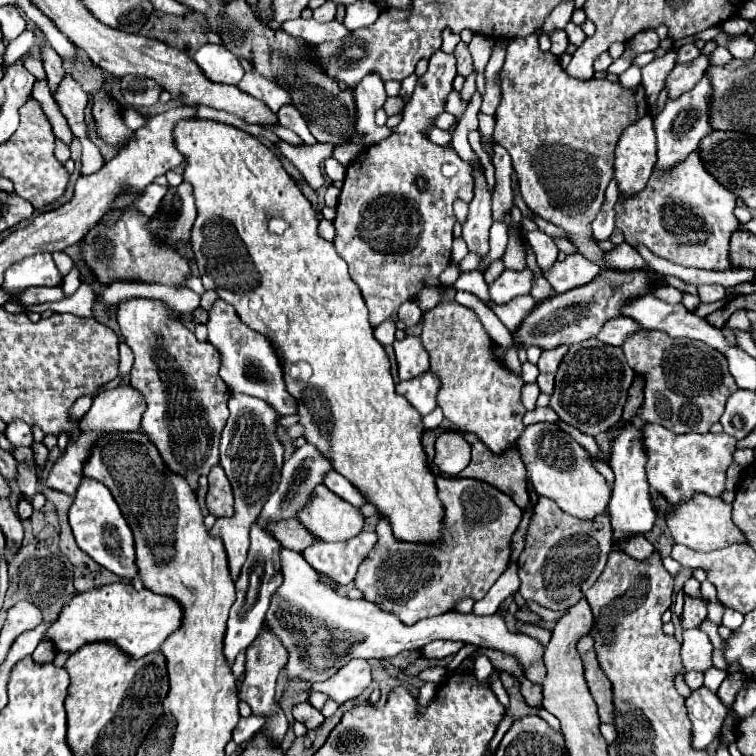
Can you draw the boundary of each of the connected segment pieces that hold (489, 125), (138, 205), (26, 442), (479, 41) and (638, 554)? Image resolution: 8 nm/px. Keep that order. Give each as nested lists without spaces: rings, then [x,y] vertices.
[[[479,112],[478,121],[479,121],[478,131],[481,134],[482,147],[484,151],[488,154],[490,160],[492,161],[491,151],[487,144],[493,141],[495,117],[494,115],[487,115]]]
[[[151,183],[149,187],[145,187],[145,189],[139,193],[139,197],[131,203],[131,207],[135,207],[137,211],[141,211],[141,213],[147,215],[147,217],[153,217],[155,211],[157,211],[157,207],[159,207],[159,201],[161,201],[161,197],[163,197],[165,193],[167,193],[165,187],[159,187],[157,183]]]
[[[13,421],[7,425],[5,437],[15,445],[15,447],[31,447],[33,445],[33,433],[31,427],[23,421]]]
[[[475,34],[468,45],[474,68],[477,71],[476,87],[481,97],[485,91],[484,69],[491,56],[494,39],[485,35]]]
[[[627,537],[627,541],[619,541],[621,549],[627,551],[627,555],[635,557],[635,559],[647,559],[653,553],[653,545],[643,537]]]

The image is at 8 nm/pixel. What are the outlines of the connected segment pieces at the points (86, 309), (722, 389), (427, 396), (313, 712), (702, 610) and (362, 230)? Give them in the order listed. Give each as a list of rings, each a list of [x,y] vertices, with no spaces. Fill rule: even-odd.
[[[81,283],[81,287],[69,299],[59,301],[59,303],[28,306],[26,313],[41,314],[46,310],[52,310],[55,313],[73,313],[79,317],[93,317],[93,309],[95,309],[95,291],[93,291],[91,283]]]
[[[641,329],[623,343],[627,363],[635,373],[645,375],[645,401],[639,417],[657,423],[673,433],[707,433],[723,415],[725,401],[737,391],[737,383],[727,369],[727,357],[703,341],[673,339],[659,331]]]
[[[425,373],[413,381],[401,381],[397,385],[397,393],[403,395],[419,415],[427,415],[437,407],[435,401],[437,389],[439,379],[433,377],[433,373]]]
[[[309,701],[297,703],[295,709],[293,709],[293,717],[295,717],[297,721],[301,721],[307,729],[319,727],[319,725],[323,723],[323,719],[325,719],[325,717],[321,715],[321,711],[317,711]]]
[[[685,595],[685,605],[683,605],[683,617],[681,617],[681,623],[685,629],[689,627],[697,627],[705,617],[707,617],[707,603],[703,603],[701,599],[695,599],[695,597],[689,597]]]
[[[435,51],[429,59],[429,69],[425,75],[419,77],[417,81],[417,87],[409,99],[409,103],[405,103],[405,109],[403,109],[403,119],[401,123],[393,129],[393,135],[373,147],[369,147],[367,151],[363,151],[349,167],[347,167],[347,177],[345,177],[345,183],[343,183],[343,189],[341,189],[341,195],[339,195],[339,205],[337,205],[337,217],[333,221],[335,225],[335,249],[337,253],[341,255],[341,259],[345,259],[345,263],[349,265],[349,275],[353,277],[353,281],[357,283],[357,287],[361,289],[361,295],[367,303],[367,309],[369,309],[369,323],[373,327],[381,325],[385,319],[389,319],[393,313],[397,313],[397,309],[405,303],[405,301],[413,301],[417,299],[419,291],[425,287],[423,281],[427,277],[439,277],[443,273],[443,269],[451,263],[451,241],[453,241],[453,225],[455,225],[455,215],[453,215],[453,201],[455,199],[461,199],[465,203],[469,203],[473,199],[473,177],[471,177],[471,165],[467,161],[463,161],[457,151],[453,147],[441,147],[441,145],[435,145],[429,137],[427,137],[427,129],[433,127],[433,121],[437,115],[441,115],[445,109],[443,105],[447,103],[447,95],[453,91],[453,79],[455,79],[457,71],[455,71],[455,57],[445,53],[445,51]]]

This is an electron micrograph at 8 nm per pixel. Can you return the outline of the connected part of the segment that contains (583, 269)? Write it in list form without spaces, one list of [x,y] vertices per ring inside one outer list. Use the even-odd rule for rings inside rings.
[[[575,253],[565,257],[565,261],[555,261],[553,269],[545,273],[545,277],[551,277],[551,281],[548,282],[559,294],[593,281],[599,275],[599,271],[601,269],[597,263],[587,261],[583,255]]]

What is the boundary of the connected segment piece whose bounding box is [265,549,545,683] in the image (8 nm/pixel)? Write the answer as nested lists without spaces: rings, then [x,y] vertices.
[[[281,549],[281,569],[283,569],[283,585],[271,597],[271,605],[269,605],[269,611],[267,611],[265,619],[269,623],[269,629],[281,639],[283,647],[289,651],[289,663],[287,663],[287,675],[289,677],[299,677],[299,679],[313,681],[313,683],[315,681],[325,681],[331,675],[335,675],[335,671],[339,667],[343,667],[347,661],[351,661],[355,657],[361,657],[361,659],[373,659],[373,657],[375,659],[389,659],[393,655],[399,655],[401,651],[419,649],[419,647],[425,647],[427,643],[437,641],[437,639],[463,641],[463,643],[471,643],[471,645],[477,645],[477,647],[501,651],[501,653],[517,659],[517,663],[521,665],[523,671],[529,669],[535,661],[543,661],[545,647],[537,639],[533,639],[525,633],[511,633],[499,613],[489,615],[489,617],[479,617],[475,613],[449,611],[449,613],[443,613],[443,615],[437,615],[437,617],[421,619],[415,625],[403,625],[399,621],[399,617],[379,609],[379,605],[375,605],[371,601],[365,601],[365,599],[341,597],[339,593],[335,593],[327,585],[319,583],[315,569],[311,569],[311,565],[307,565],[307,561],[299,553],[293,553],[289,549]]]

